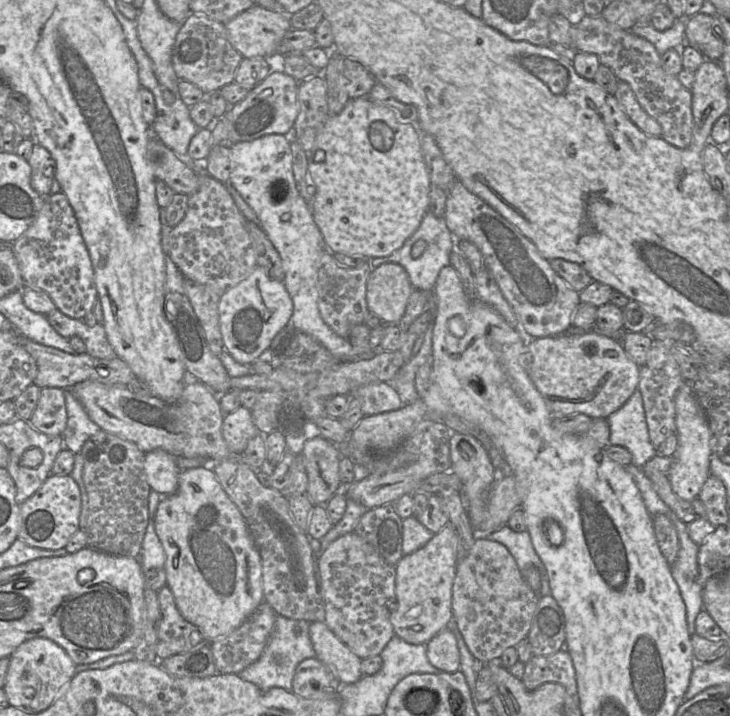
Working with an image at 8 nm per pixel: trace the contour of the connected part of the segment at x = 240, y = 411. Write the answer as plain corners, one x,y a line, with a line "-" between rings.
239,407
224,415
222,436
228,448
235,453
243,453
250,439
258,432
250,410

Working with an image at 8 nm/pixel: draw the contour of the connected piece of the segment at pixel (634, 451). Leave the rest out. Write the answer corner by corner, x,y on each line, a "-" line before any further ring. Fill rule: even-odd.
638,388
618,410
609,415
607,421
609,443
626,448
634,465
642,467
657,455
649,436
643,398

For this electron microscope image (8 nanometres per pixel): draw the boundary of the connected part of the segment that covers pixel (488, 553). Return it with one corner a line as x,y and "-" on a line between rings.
477,538
465,559
457,565
452,588
456,624
471,653
488,663
528,637
540,595
522,576
515,558
503,544

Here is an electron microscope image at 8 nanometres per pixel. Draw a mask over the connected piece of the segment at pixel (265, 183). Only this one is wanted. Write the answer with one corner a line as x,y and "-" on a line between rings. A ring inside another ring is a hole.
269,134
252,141
240,141
230,147
231,174
229,182
240,193
243,200
252,208
259,219
259,226
266,233
278,251
284,270
284,285
293,304
290,325
312,336
339,360
364,360
372,357
358,357
353,354
353,346
348,339
337,335
321,318
318,309
318,268
321,256
328,250
317,227
310,205
300,195
292,170
290,144
282,134

